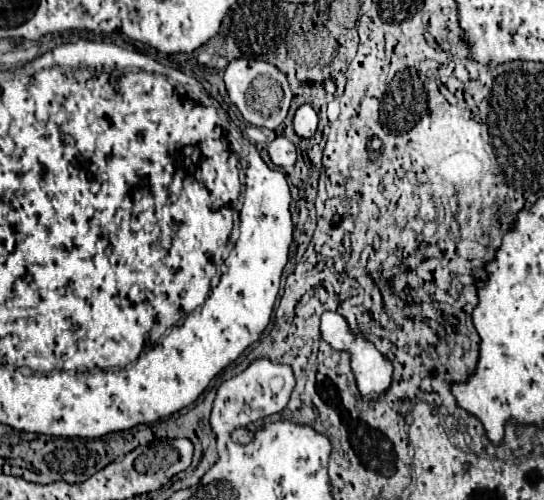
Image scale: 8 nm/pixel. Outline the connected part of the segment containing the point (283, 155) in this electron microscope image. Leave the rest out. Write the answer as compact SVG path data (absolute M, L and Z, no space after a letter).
M277 136L277 138L269 144L267 152L269 152L271 162L273 162L277 168L283 168L283 170L291 168L291 166L295 164L295 160L297 160L295 144L289 142L285 136Z

